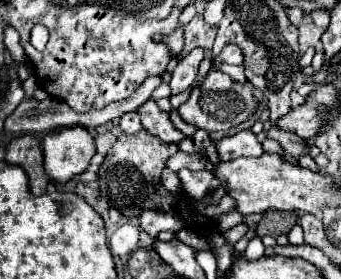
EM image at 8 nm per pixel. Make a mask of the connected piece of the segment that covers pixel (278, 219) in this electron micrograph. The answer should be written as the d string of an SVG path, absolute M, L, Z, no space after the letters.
M267 210L263 214L263 220L257 226L259 236L281 236L289 234L291 228L299 222L299 216L295 212L279 212L279 210Z

